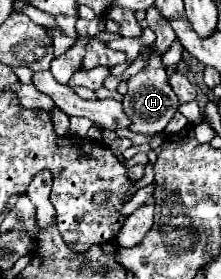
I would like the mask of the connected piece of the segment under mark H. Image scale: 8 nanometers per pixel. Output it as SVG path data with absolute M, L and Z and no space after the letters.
M155 56L149 60L149 64L135 76L131 76L127 80L127 94L123 98L123 108L127 112L127 116L131 118L133 126L129 130L133 132L141 132L141 134L153 134L153 132L163 132L163 128L167 126L167 122L171 120L171 116L177 112L179 100L175 96L175 92L171 90L169 82L167 82L167 72L161 64L161 58Z

